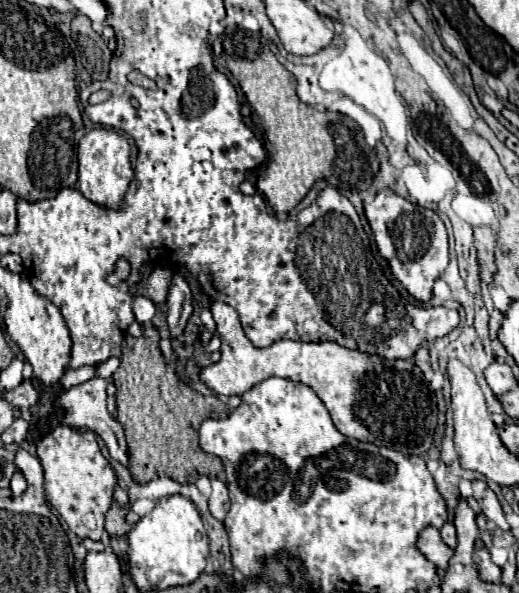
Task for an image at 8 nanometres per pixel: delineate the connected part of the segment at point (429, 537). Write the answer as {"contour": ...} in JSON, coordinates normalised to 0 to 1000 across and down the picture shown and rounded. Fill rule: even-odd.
{"contour":[[[821,887],[809,904],[805,904],[805,927],[848,961],[855,961],[863,954],[863,944],[871,941],[875,927],[863,924],[852,911],[848,911],[848,897],[832,887]]]}

